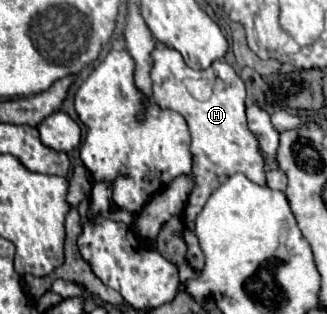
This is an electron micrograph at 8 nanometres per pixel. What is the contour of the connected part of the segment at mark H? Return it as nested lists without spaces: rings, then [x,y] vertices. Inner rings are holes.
[[[157,46],[153,52],[153,102],[161,108],[169,108],[173,112],[179,112],[191,130],[191,154],[193,154],[193,170],[189,172],[189,178],[193,180],[193,188],[187,196],[185,210],[181,216],[185,224],[183,238],[187,242],[187,262],[193,270],[201,270],[205,264],[203,252],[199,248],[197,236],[193,232],[195,218],[203,210],[207,198],[233,174],[241,172],[251,182],[265,186],[265,160],[259,150],[257,138],[247,128],[245,120],[245,84],[237,76],[237,72],[227,62],[215,62],[209,70],[191,70],[179,52],[167,46]],[[195,82],[207,82],[207,92],[193,92],[191,84]]]

